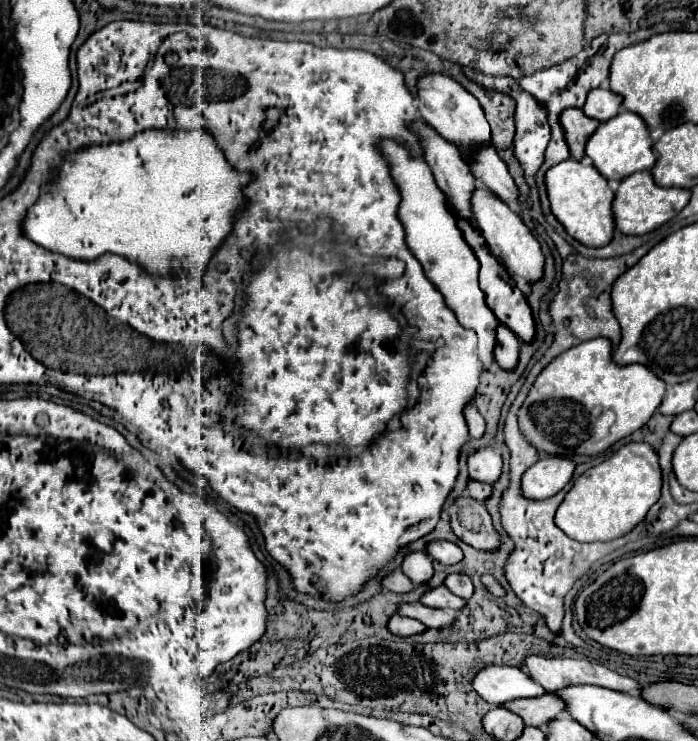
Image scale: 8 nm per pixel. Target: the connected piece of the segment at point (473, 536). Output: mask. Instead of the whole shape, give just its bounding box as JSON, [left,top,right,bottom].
[450,495,498,551]

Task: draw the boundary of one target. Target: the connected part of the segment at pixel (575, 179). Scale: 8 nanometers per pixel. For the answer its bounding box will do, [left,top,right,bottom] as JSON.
[544,159,616,247]

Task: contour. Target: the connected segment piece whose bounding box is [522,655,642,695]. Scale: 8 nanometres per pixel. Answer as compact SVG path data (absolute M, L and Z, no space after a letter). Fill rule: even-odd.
M530 655L524 659L522 669L528 673L530 679L534 679L536 683L540 683L548 693L558 691L560 687L566 685L598 685L598 687L606 687L606 689L614 689L614 691L622 691L622 693L634 693L638 695L640 691L640 683L630 679L630 677L622 677L610 669L606 669L600 663L592 663L588 659L562 659L562 657L544 657L544 655Z

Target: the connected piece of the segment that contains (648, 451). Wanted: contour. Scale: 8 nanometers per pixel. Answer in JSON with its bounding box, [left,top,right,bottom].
[554,443,662,543]

